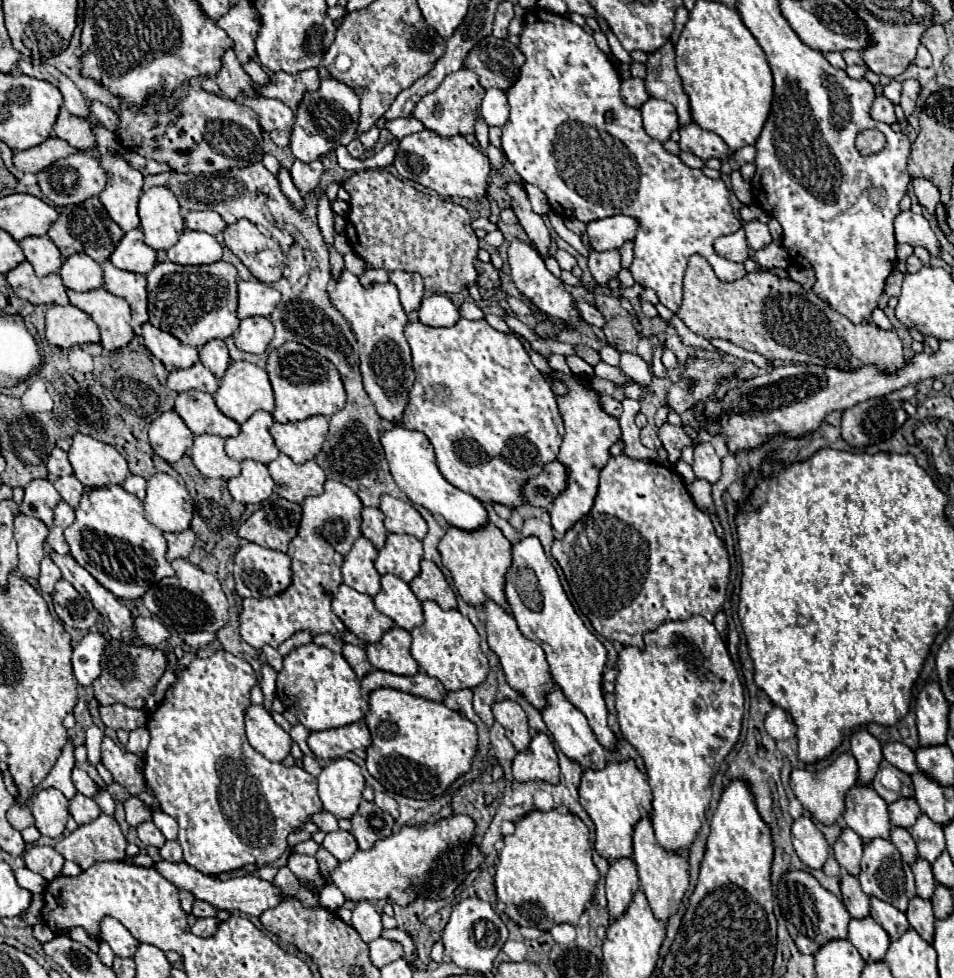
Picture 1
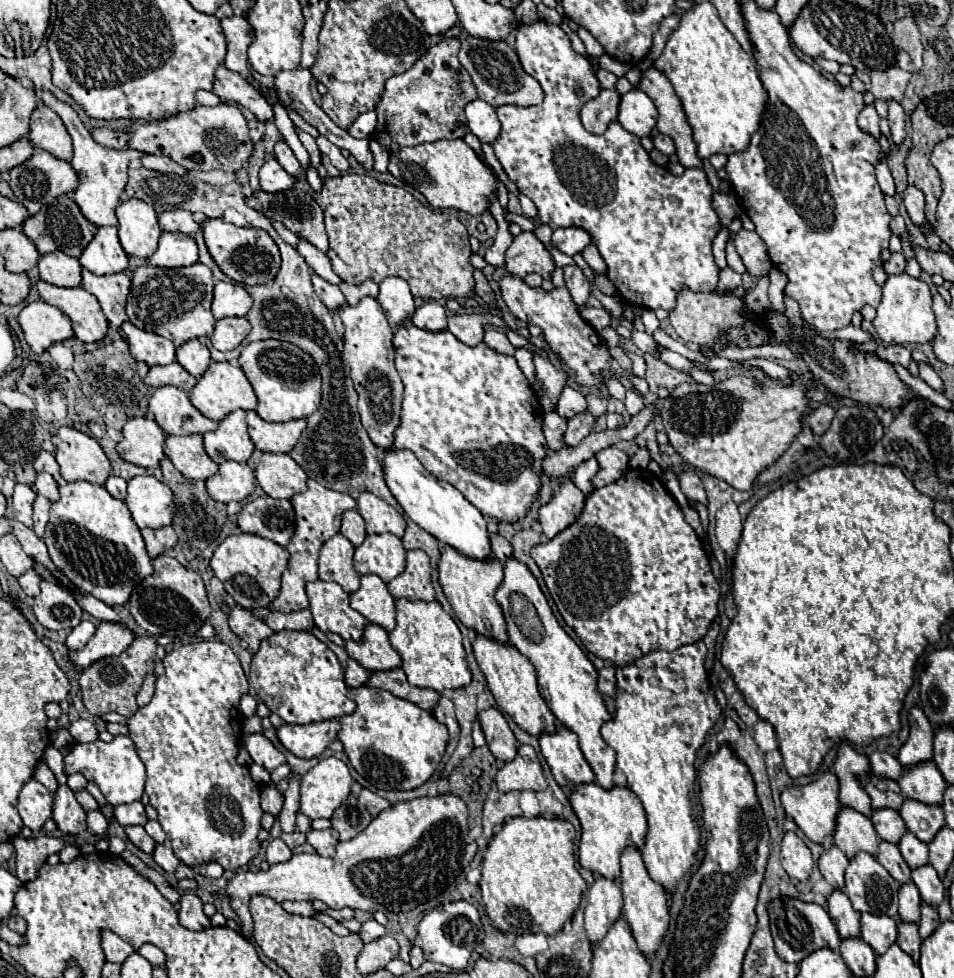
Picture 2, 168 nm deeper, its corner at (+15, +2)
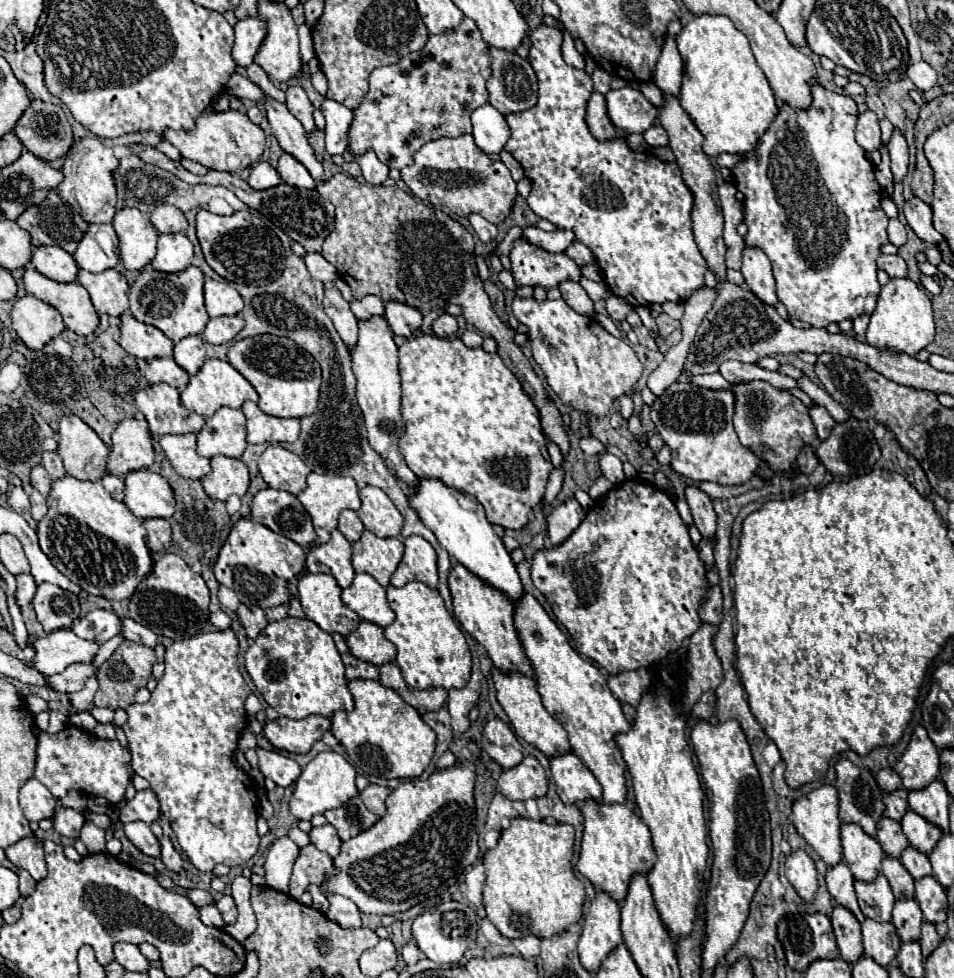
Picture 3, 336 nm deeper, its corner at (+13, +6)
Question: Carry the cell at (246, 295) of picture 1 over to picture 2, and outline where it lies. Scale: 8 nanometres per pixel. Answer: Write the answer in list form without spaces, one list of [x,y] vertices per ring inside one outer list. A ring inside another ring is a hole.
[[[215,282],[213,304],[211,304],[211,312],[215,320],[227,318],[227,316],[245,316],[251,310],[251,304],[253,300],[247,294],[243,284]]]

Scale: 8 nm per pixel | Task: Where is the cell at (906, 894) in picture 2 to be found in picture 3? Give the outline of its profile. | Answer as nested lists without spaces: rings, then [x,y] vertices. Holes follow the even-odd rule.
[[[903,898],[895,902],[891,922],[897,928],[901,940],[917,940],[923,924],[923,914],[915,898]]]

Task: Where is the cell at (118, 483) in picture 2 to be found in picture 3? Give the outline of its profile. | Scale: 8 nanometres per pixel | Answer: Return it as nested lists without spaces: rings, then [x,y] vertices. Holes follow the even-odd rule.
[[[107,474],[107,476],[103,476],[103,486],[105,486],[105,490],[115,498],[115,500],[123,500],[123,490],[125,490],[125,484],[123,484],[123,480],[121,478],[117,478],[117,476],[113,476],[113,474]]]

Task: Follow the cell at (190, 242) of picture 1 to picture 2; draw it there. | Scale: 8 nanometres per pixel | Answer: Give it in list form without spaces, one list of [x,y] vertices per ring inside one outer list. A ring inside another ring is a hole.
[[[163,232],[159,248],[149,258],[151,266],[183,268],[197,262],[197,244],[191,236],[181,232]]]

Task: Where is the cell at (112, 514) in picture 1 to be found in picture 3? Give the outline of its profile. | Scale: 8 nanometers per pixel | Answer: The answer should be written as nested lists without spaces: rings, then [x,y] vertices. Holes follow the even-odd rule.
[[[73,476],[53,482],[47,506],[49,512],[39,522],[37,536],[39,546],[55,568],[91,596],[103,596],[107,600],[131,598],[137,584],[153,566],[143,520],[135,518],[125,502],[117,502],[101,482],[83,482]]]

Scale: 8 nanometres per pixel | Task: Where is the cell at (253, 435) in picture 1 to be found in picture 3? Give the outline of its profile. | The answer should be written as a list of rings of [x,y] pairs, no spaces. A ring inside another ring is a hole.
[[[221,408],[217,410],[213,416],[207,418],[203,430],[197,434],[197,452],[205,458],[213,458],[213,456],[229,456],[229,458],[241,458],[241,454],[247,448],[247,440],[245,440],[245,414],[243,410],[235,410],[235,408]]]

